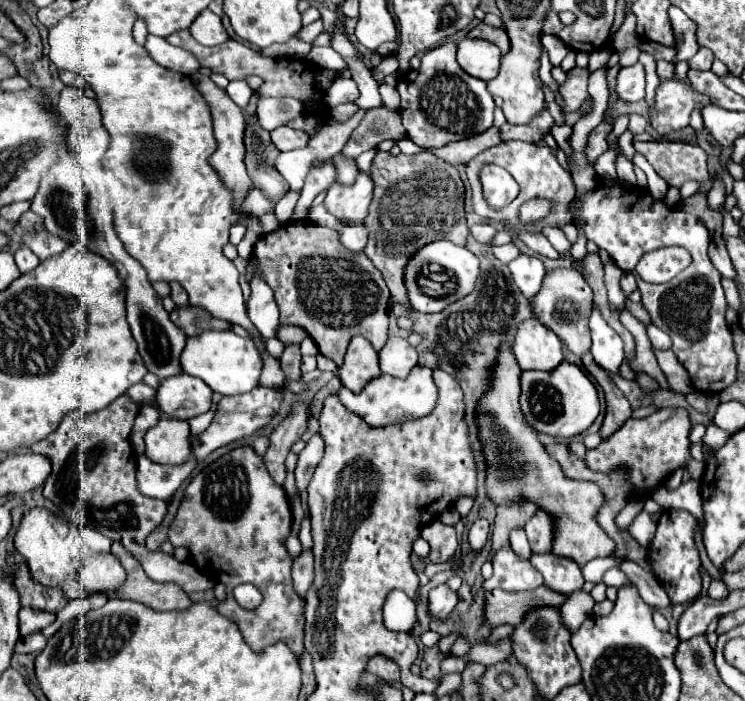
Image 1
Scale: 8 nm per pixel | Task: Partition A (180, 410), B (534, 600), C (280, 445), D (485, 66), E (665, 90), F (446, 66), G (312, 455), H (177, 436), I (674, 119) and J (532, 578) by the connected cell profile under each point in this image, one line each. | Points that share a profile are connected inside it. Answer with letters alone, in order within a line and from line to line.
A
B
C
D
E I
F
G
H
J

